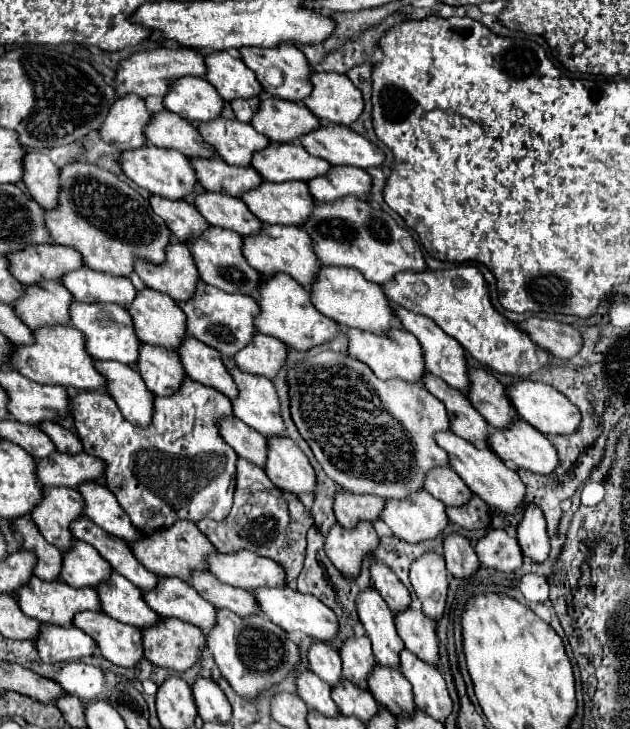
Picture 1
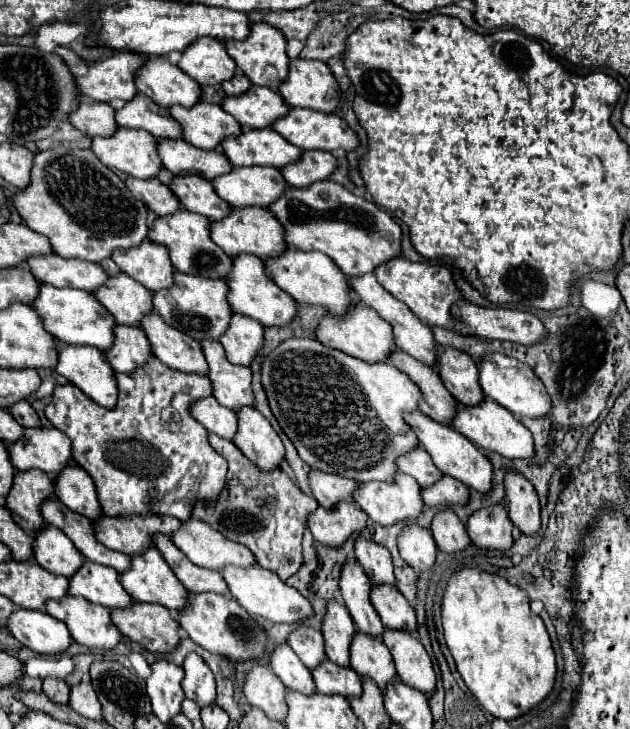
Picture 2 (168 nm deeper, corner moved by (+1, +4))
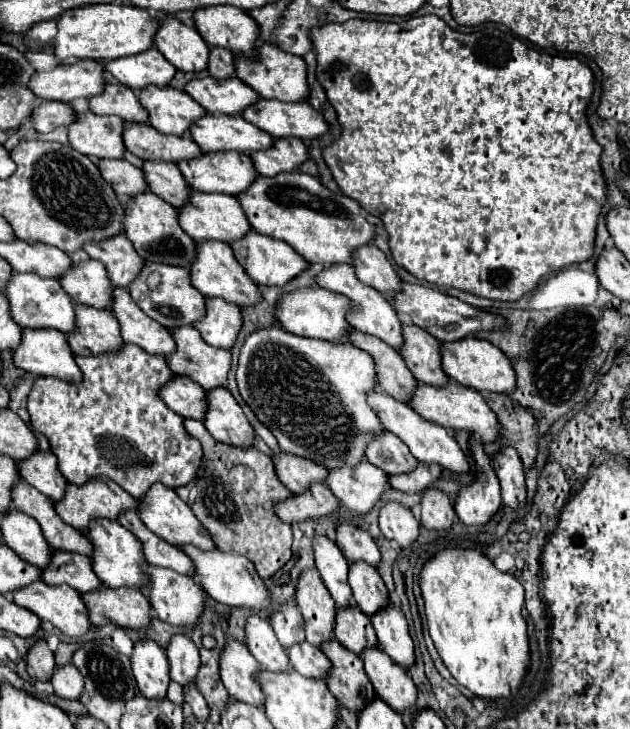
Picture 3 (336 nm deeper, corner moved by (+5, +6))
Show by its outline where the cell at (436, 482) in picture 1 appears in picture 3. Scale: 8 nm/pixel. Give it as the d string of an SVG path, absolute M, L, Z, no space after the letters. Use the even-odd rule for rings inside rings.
M388 431L374 435L372 441L366 445L364 455L374 467L390 475L408 473L418 465L416 457L406 449L406 445L402 445L402 441L398 441L398 437Z

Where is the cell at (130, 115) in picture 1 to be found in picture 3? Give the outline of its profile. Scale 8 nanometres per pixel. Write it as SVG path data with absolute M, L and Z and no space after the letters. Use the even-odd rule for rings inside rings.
M38 101L32 109L32 123L38 133L50 133L60 125L68 125L74 117L72 105L62 105L62 101Z

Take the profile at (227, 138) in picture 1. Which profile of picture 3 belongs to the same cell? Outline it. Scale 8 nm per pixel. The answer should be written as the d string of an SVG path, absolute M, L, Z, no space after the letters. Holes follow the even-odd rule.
M148 85L146 89L138 89L134 93L136 93L140 105L148 113L148 125L160 133L166 133L166 135L184 135L198 115L206 115L206 111L194 99L190 99L188 93L178 91L174 87L160 89L158 85Z

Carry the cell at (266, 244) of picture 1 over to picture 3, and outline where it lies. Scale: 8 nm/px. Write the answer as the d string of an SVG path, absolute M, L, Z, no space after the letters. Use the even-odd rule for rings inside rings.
M190 191L188 201L182 207L178 207L178 223L194 241L236 241L238 237L244 237L250 231L250 223L246 221L238 199L224 193Z

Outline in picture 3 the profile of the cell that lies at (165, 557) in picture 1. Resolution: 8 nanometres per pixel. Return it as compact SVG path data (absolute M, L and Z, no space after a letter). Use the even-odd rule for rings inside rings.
M96 477L86 481L86 485L74 485L68 483L66 485L66 493L60 501L54 501L54 511L58 513L58 517L62 517L64 523L86 531L88 521L94 517L106 517L116 521L116 517L124 511L124 509L136 509L138 501L134 497L130 497L126 491L122 491L118 485L114 485L114 481L110 481L108 477Z

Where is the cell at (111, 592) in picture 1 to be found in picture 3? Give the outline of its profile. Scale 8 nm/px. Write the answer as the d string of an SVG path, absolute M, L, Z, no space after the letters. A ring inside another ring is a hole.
M52 551L50 563L42 569L40 579L48 585L70 585L78 593L88 593L98 589L102 583L92 573L90 559L80 553Z

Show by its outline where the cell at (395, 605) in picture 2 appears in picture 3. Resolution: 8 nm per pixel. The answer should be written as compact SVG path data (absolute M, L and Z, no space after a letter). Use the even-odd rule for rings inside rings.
M354 561L348 565L348 585L352 589L356 605L370 617L370 613L376 613L386 605L388 601L388 589L384 581L380 579L376 567Z

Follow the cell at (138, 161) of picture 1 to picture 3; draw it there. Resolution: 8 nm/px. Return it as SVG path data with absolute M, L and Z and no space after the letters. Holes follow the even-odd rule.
M92 111L78 113L68 125L68 141L82 155L98 159L122 159L122 119L114 115L96 115Z

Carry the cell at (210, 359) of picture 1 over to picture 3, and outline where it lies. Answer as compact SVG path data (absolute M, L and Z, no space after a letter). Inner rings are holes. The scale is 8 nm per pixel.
M114 287L112 293L112 305L110 311L116 315L120 323L120 333L124 343L134 343L148 353L158 353L166 357L174 349L174 339L170 337L170 331L162 325L158 325L154 319L150 319L138 305L134 305L130 293L126 289Z

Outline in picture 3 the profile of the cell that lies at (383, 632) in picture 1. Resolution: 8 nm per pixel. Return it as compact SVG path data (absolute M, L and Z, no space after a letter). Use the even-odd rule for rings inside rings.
M316 535L314 537L314 563L316 569L326 585L326 589L330 591L332 599L336 601L336 607L342 605L350 605L350 585L346 585L346 557L342 557L338 545L334 541L330 541L324 535Z

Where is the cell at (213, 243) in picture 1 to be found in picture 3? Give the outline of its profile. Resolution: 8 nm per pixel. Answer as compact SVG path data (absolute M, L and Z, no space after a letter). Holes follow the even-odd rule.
M150 191L130 197L128 205L124 205L124 233L126 233L126 237L130 237L130 243L134 245L136 253L146 263L154 261L154 263L190 267L190 261L194 261L196 243L178 225L176 207L168 205L166 201L162 201L158 195L150 193Z

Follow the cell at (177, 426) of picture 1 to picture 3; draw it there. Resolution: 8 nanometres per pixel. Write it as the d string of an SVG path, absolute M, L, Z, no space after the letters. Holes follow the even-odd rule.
M124 343L118 351L90 357L74 355L74 359L82 371L80 383L66 383L56 377L38 377L28 395L32 427L48 439L50 449L58 459L58 469L66 481L82 485L88 479L106 475L136 499L142 497L156 481L170 489L190 483L200 467L202 447L192 437L186 437L186 431L182 429L184 419L178 413L166 409L164 401L160 401L156 393L156 389L170 381L172 375L166 361L130 343Z

